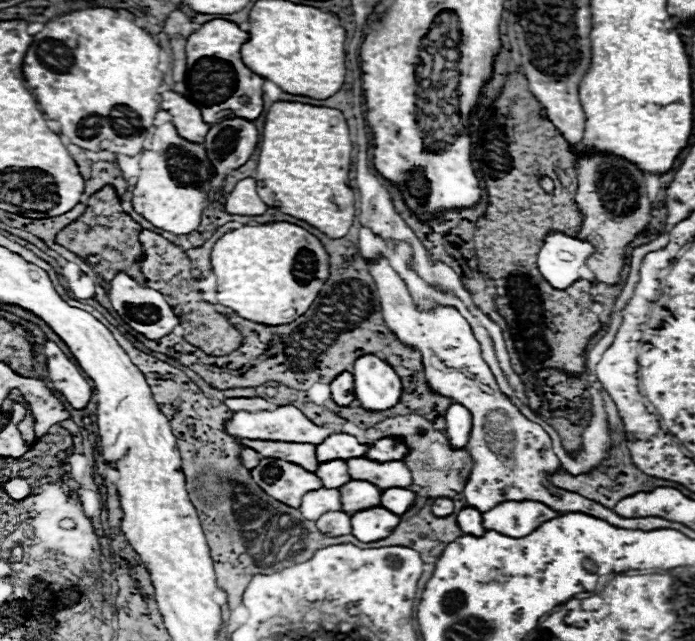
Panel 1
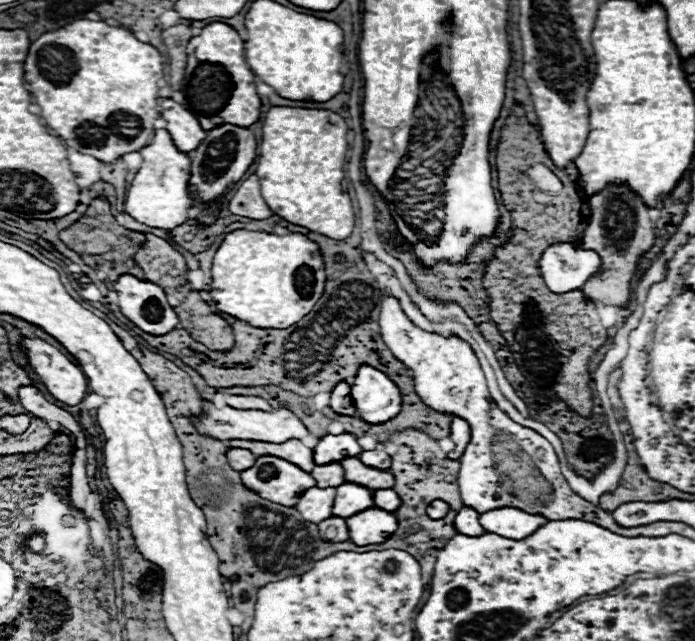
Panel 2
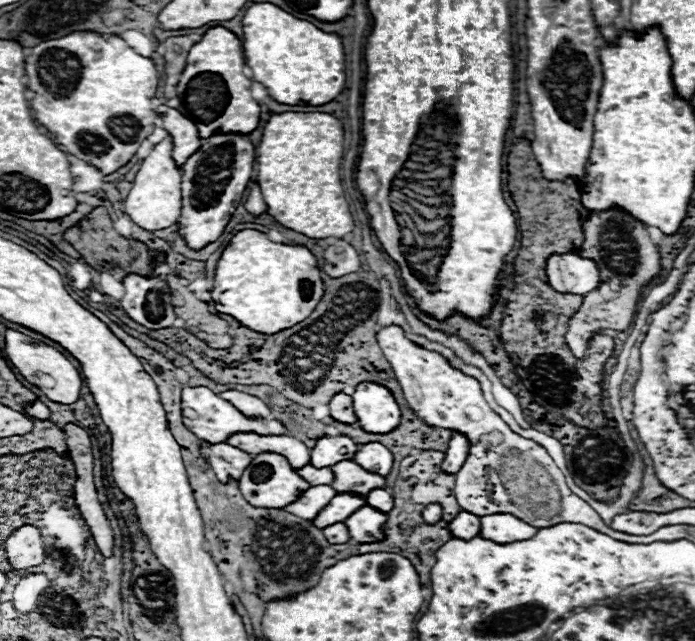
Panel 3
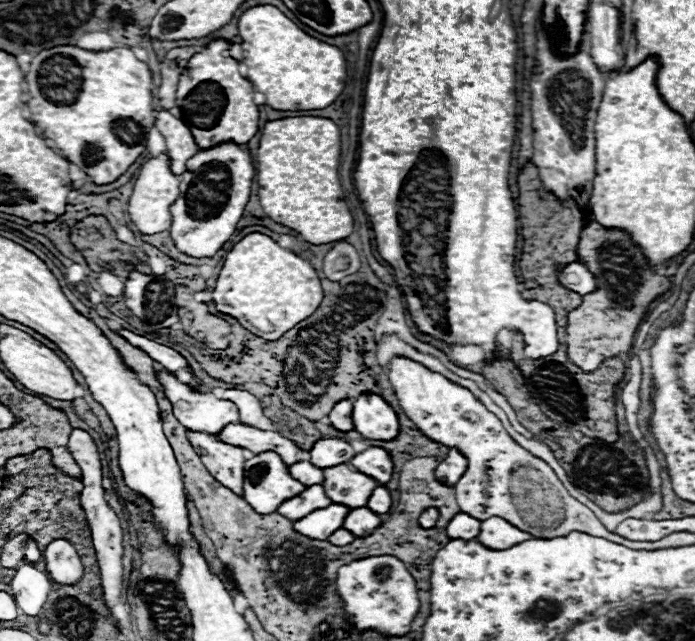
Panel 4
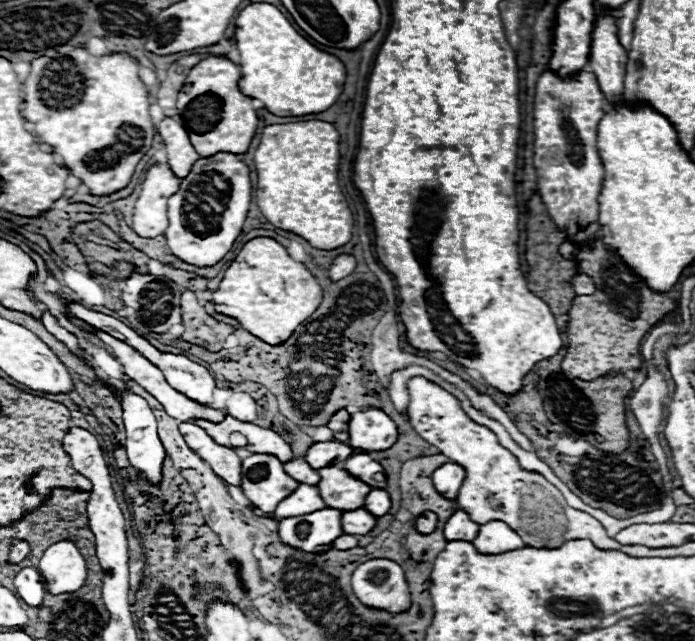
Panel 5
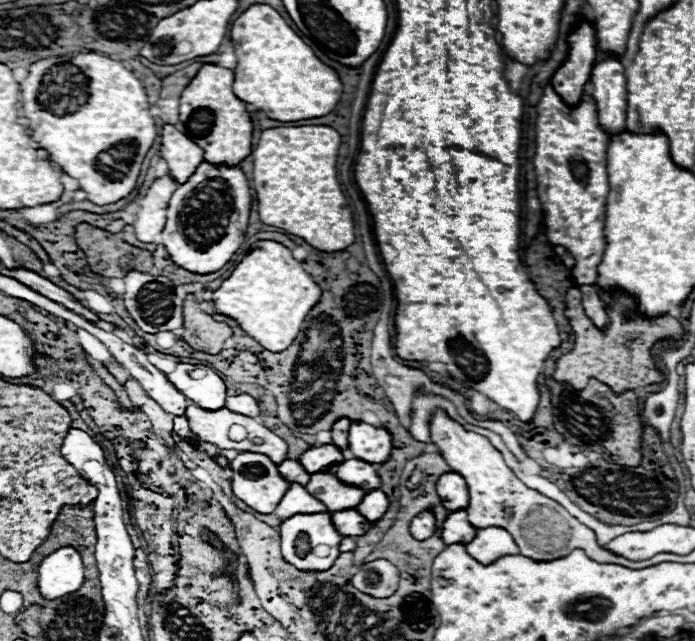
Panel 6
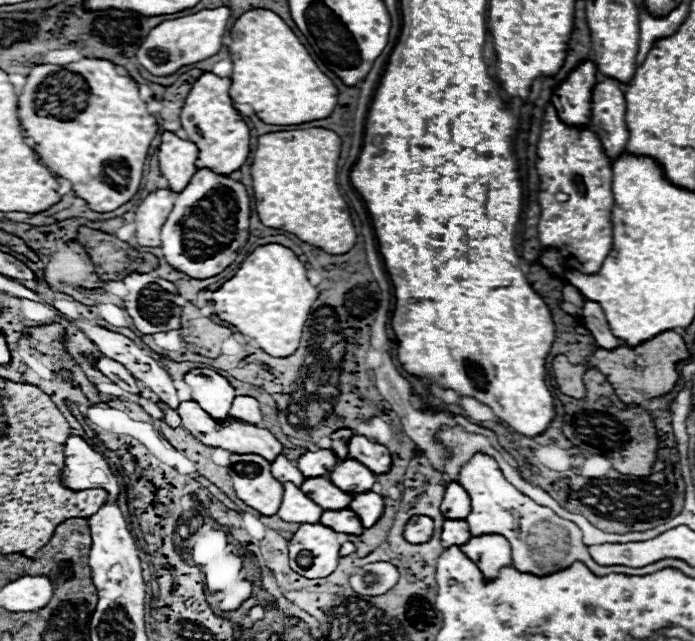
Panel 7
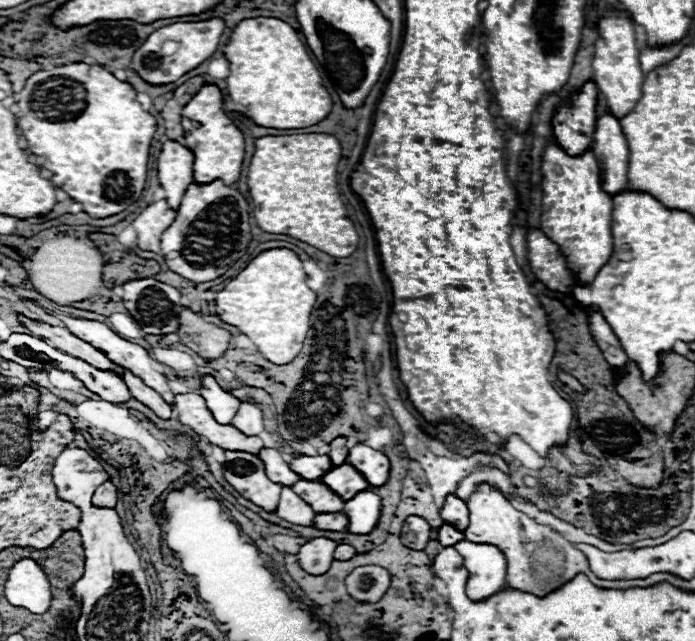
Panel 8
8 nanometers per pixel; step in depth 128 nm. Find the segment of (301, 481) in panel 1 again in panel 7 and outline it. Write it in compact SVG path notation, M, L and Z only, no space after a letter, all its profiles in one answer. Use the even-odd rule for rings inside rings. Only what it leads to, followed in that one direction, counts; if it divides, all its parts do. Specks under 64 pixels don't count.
M232 454L228 474L236 496L264 516L274 516L282 502L282 482L270 474L270 462L258 454Z

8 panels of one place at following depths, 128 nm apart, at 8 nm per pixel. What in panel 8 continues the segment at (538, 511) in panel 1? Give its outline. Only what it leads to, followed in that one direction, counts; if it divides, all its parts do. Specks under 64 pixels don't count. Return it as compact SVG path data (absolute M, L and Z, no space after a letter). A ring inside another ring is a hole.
M462 540L454 544L462 554L470 578L466 584L466 594L472 600L488 598L502 590L506 584L506 556L494 544L474 544Z

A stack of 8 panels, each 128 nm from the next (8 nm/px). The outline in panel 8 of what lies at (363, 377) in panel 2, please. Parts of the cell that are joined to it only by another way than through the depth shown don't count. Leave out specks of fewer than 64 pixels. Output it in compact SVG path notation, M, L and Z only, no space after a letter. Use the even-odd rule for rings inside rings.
M358 442L354 448L350 448L346 462L354 464L354 468L358 468L364 474L364 478L368 480L370 486L382 486L388 480L388 472L390 472L388 456L362 442Z

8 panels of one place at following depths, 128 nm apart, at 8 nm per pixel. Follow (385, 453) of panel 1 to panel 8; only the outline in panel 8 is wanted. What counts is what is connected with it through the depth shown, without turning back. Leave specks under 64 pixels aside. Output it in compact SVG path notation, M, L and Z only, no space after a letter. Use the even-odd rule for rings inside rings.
M342 464L342 466L334 466L330 472L326 472L324 476L320 476L320 480L338 496L342 496L342 500L350 500L354 494L368 490L370 484L366 484L366 478L350 464Z

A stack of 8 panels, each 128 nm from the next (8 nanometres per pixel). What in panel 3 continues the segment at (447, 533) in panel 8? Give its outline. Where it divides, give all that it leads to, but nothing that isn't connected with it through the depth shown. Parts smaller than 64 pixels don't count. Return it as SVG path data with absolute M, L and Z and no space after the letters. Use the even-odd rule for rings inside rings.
M462 510L462 512L450 522L450 532L452 532L454 538L472 540L474 536L480 534L480 518L474 516L472 512Z

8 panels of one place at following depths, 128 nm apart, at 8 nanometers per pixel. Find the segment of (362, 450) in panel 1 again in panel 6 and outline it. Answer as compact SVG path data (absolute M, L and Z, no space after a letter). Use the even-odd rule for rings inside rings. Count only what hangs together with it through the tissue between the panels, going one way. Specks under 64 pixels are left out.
M322 444L322 446L314 446L310 450L306 450L300 456L300 464L306 468L306 472L314 474L320 472L332 464L340 464L344 460L342 450L336 444Z

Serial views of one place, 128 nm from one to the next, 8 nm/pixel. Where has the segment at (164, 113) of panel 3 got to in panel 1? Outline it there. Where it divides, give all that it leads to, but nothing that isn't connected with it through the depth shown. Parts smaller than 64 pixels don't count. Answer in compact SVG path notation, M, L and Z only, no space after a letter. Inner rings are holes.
M166 90L162 92L160 106L164 110L170 110L172 124L176 126L180 136L184 136L190 142L202 142L206 138L210 124L202 120L202 112L198 112L198 108L194 108L194 104L190 104L184 96L180 96L178 92Z

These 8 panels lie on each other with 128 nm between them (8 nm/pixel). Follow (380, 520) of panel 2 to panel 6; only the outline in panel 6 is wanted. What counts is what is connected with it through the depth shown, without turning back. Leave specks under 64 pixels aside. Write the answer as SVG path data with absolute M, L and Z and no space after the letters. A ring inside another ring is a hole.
M354 508L342 510L342 512L332 512L332 522L342 532L342 536L362 536L362 532L370 530L370 522Z

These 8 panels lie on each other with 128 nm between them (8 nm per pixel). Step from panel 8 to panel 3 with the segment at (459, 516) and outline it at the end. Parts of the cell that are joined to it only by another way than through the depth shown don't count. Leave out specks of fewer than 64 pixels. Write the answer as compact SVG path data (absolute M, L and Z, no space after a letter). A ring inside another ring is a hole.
M454 432L452 438L450 438L450 446L446 450L446 458L444 458L442 470L448 472L448 474L456 474L460 470L460 466L464 464L466 456L468 456L468 440L466 440L464 434Z

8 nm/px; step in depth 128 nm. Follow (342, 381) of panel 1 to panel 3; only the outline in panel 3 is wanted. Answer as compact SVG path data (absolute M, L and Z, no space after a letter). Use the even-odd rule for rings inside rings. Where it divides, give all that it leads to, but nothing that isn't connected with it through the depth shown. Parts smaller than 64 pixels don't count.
M338 392L338 396L334 396L330 400L330 416L340 420L340 422L346 422L346 424L352 424L356 422L356 416L354 416L354 410L352 410L352 398L344 392Z

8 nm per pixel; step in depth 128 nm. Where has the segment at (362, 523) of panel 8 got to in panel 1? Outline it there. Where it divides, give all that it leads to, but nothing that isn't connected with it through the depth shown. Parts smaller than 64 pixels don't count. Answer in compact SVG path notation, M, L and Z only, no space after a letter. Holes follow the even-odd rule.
M388 488L382 492L380 506L390 508L390 512L402 516L408 508L414 506L414 492L410 492L408 488Z

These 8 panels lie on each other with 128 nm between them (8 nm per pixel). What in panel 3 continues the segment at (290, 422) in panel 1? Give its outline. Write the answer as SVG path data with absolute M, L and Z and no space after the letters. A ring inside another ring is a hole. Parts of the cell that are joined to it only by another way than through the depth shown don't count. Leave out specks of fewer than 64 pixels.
M200 386L200 388L184 388L182 390L182 416L184 416L184 426L194 432L200 440L218 444L226 442L226 436L234 432L258 432L260 436L278 436L286 434L286 426L280 420L264 420L264 418L248 418L244 416L238 408L234 408L230 402L222 400L216 396L212 390Z

